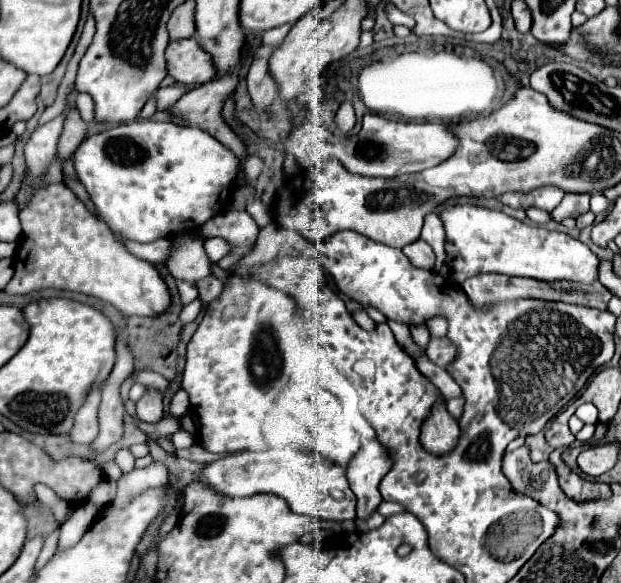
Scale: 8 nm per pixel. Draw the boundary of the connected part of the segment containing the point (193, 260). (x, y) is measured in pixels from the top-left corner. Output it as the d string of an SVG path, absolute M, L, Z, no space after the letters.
M191 235L173 237L173 255L167 263L169 273L175 279L185 279L191 285L197 285L201 279L211 275L211 261L203 249L203 241Z

